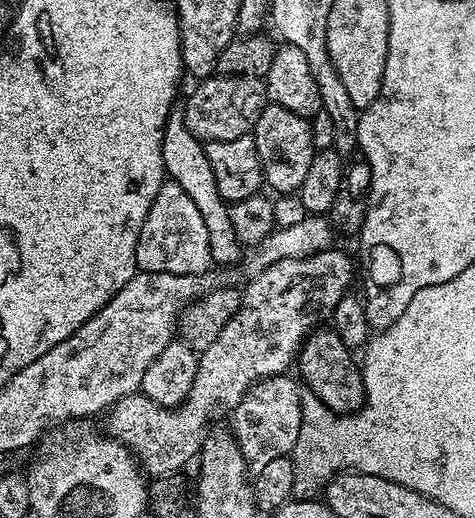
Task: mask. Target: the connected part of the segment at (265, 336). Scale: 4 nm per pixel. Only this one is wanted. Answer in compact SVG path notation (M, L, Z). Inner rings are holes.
M331 248L321 250L320 253L307 258L282 259L271 266L261 267L257 272L259 274L247 286L241 287L242 302L239 303L232 320L224 326L224 332L220 332L220 336L216 336L212 345L205 347L198 354L196 380L181 406L177 409L158 406L141 392L121 398L112 406L109 413L111 414L109 433L130 447L144 465L147 475L161 476L181 471L181 466L189 458L190 461L197 459L202 449L202 441L206 438L208 427L211 425L210 418L216 417L220 409L233 411L259 378L271 378L273 374L287 373L308 333L306 305L334 307L342 299L343 294L351 289L350 280L353 276L355 279L356 266L355 263L354 266L350 263L350 258L344 251Z

